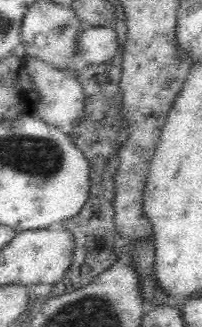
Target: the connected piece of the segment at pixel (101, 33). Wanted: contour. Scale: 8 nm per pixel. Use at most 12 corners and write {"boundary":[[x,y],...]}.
{"boundary":[[86,25],[79,56],[88,65],[107,63],[120,45],[114,28]]}

